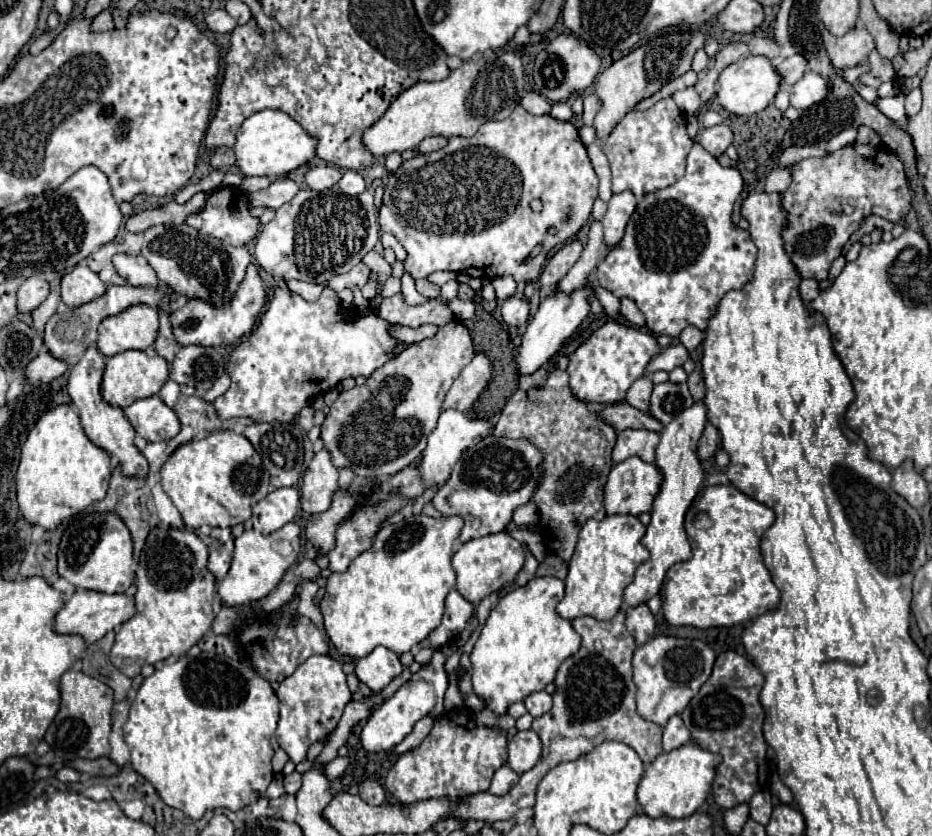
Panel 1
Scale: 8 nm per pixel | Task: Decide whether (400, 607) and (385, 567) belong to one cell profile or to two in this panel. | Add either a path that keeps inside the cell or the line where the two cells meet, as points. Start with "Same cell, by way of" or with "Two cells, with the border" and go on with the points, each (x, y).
Same cell, by way of (391, 579)

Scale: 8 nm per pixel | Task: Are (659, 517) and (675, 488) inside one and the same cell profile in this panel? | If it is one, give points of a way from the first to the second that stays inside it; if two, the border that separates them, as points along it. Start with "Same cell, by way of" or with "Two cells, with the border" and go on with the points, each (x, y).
Same cell, by way of (668, 503)

